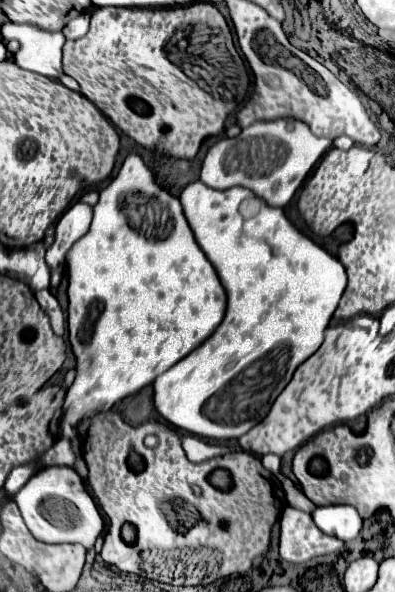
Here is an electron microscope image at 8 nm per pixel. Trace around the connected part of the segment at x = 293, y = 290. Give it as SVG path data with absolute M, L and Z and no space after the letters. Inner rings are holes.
M191 182L189 186L183 188L179 200L185 210L185 218L195 234L197 244L201 246L205 256L213 262L213 268L217 270L221 284L227 290L227 314L219 324L219 328L197 350L193 350L187 358L179 360L171 370L167 370L155 380L153 384L155 408L167 422L171 422L179 430L185 430L201 438L211 438L211 440L231 440L231 438L243 436L259 420L267 416L277 392L285 388L285 380L289 378L289 374L293 376L293 370L319 350L319 346L323 344L325 328L329 326L329 320L333 318L333 312L337 310L339 300L345 292L347 272L335 256L331 256L319 244L309 240L288 218L285 218L281 208L271 208L265 202L261 202L257 208L257 214L245 216L241 212L241 204L245 200L253 200L253 192L245 188L229 188L221 192L221 190L207 188L203 182ZM261 358L265 368L287 368L287 372L283 372L281 378L275 378L275 380L273 376L263 378L263 386L265 386L263 396L267 396L267 402L261 400L259 402L261 408L257 408L257 414L237 424L211 420L203 412L207 400L213 394L225 390L233 378L237 378L243 370L247 370Z

